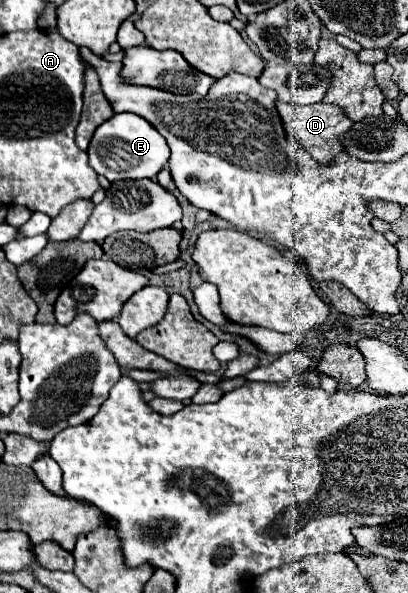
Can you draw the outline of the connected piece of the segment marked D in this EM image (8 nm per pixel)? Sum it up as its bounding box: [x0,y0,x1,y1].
[276,103,352,163]

